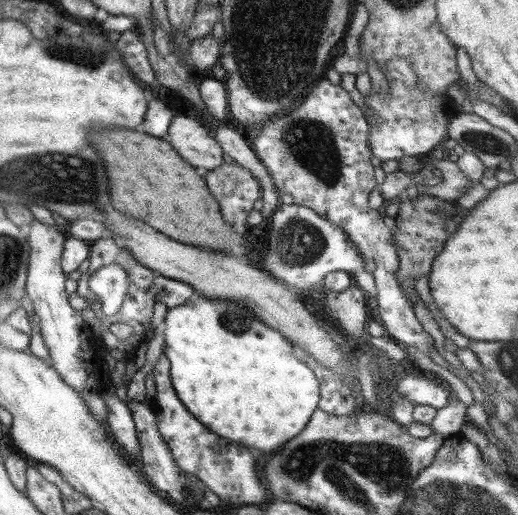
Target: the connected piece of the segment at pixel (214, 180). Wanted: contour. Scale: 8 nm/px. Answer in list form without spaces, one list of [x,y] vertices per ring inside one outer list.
[[[229,159],[213,169],[200,172],[206,188],[217,202],[223,221],[237,233],[243,229],[248,231],[247,213],[260,198],[260,185],[251,172]]]

